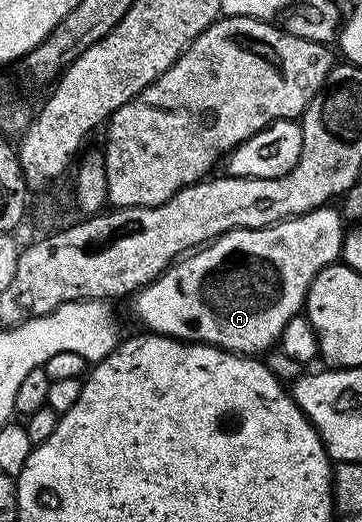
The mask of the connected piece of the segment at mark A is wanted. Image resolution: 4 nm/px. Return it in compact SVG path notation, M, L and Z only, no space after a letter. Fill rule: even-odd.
M330 205L260 230L225 232L220 238L214 238L207 245L172 262L161 277L135 291L135 318L143 325L140 327L152 334L216 346L231 354L262 355L262 350L270 351L278 343L285 324L304 309L309 284L317 272L332 265L342 255L344 235L345 223L338 209Z

